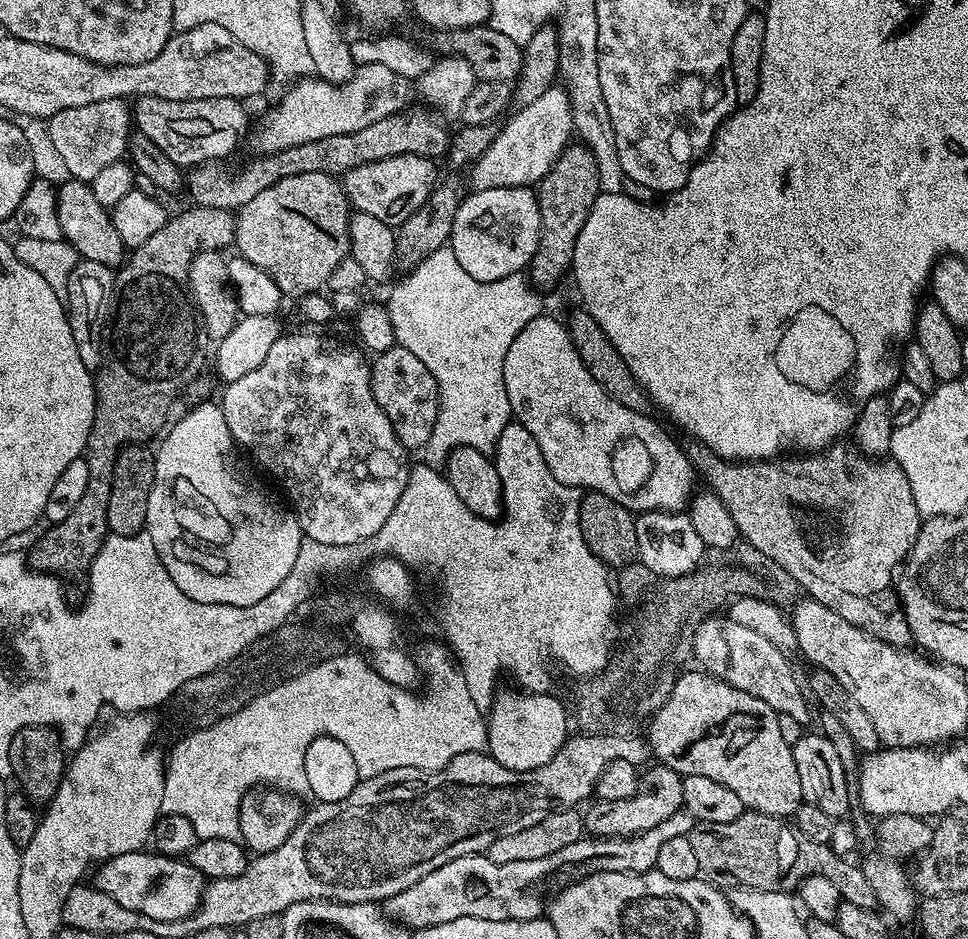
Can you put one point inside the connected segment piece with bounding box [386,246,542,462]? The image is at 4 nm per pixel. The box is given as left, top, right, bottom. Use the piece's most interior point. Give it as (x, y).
(459, 328)

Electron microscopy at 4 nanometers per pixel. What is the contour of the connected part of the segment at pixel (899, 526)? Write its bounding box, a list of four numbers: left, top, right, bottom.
[690,442,922,646]

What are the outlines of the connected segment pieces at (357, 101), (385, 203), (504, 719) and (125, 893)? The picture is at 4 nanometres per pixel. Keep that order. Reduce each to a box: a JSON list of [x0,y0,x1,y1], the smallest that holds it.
[[252,65,364,156],[343,152,438,225],[487,694,570,774],[95,850,205,920]]

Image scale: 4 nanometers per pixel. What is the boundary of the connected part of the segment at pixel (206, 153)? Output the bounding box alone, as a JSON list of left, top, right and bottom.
[134,96,244,170]

